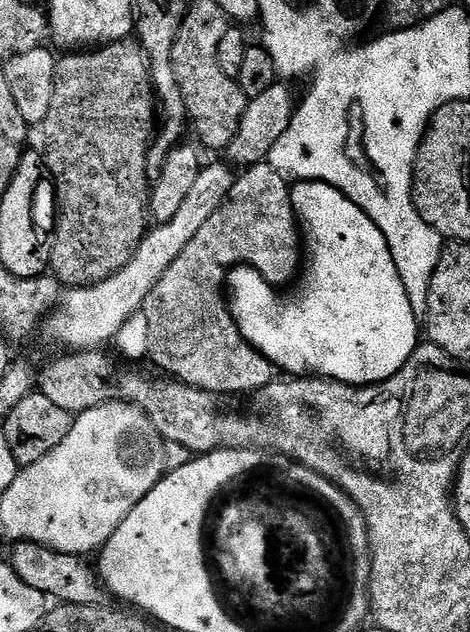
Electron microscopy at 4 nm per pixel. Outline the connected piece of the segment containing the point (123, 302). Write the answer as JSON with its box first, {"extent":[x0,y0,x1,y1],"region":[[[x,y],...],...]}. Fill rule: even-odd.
{"extent":[42,162,237,352],"region":[[[227,162],[224,163],[201,166],[198,181],[194,181],[186,201],[182,201],[182,209],[178,209],[169,223],[153,226],[144,236],[134,257],[116,275],[111,275],[100,283],[92,283],[89,287],[65,290],[58,306],[42,324],[45,341],[56,342],[60,349],[69,352],[90,351],[103,348],[103,343],[111,344],[118,329],[126,325],[135,311],[143,308],[146,297],[154,285],[158,285],[162,273],[170,269],[174,257],[178,257],[178,253],[182,253],[182,249],[194,241],[194,233],[198,233],[198,229],[202,229],[202,225],[214,217],[214,213],[227,199],[230,189],[236,184],[237,176],[232,175],[233,168]]]}

